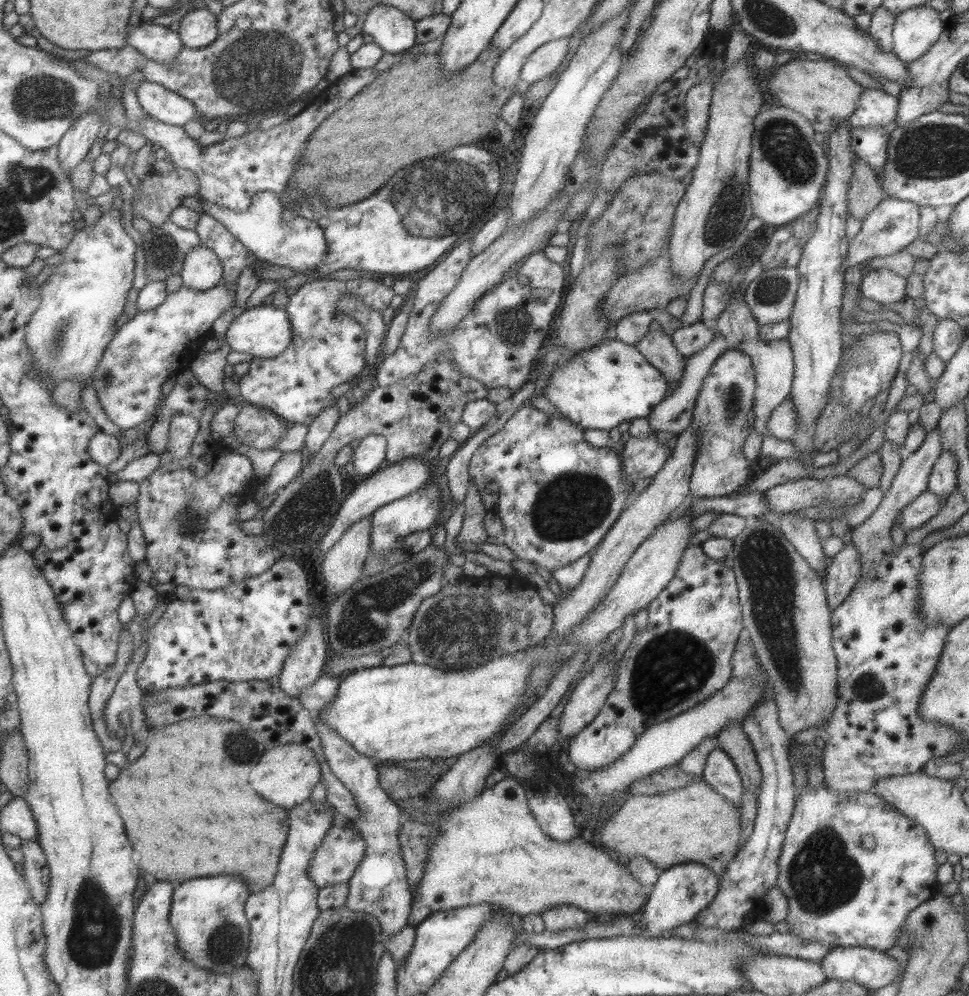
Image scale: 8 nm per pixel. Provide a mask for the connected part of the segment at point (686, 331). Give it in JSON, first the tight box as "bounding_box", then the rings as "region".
{"bounding_box":[671,321,716,358],"region":[[[697,321],[693,324],[681,325],[671,335],[675,350],[685,358],[701,351],[704,345],[716,337],[716,330],[712,324]]]}

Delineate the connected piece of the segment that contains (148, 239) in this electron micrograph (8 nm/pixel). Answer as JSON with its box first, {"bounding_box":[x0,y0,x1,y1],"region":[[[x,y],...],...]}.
{"bounding_box":[143,220,201,281],"region":[[[167,220],[158,227],[151,227],[143,236],[145,278],[163,281],[172,274],[180,274],[186,252],[201,244],[194,230],[181,228]]]}

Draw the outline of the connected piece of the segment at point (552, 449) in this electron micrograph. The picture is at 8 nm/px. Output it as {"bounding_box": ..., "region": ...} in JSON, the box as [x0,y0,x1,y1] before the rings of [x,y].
{"bounding_box":[468,405,632,572],"region":[[[531,405],[519,406],[511,417],[495,432],[495,434],[489,436],[487,440],[483,440],[479,446],[473,452],[469,464],[468,475],[470,478],[477,482],[490,483],[491,480],[498,485],[499,496],[497,498],[495,513],[499,517],[499,520],[504,524],[504,544],[511,550],[511,552],[519,559],[523,559],[528,563],[536,564],[541,568],[551,572],[563,568],[565,565],[569,565],[570,562],[581,558],[584,554],[592,551],[603,538],[603,535],[612,527],[615,519],[621,514],[624,509],[624,503],[627,502],[627,497],[632,488],[629,482],[626,482],[622,478],[622,464],[620,456],[608,445],[605,447],[596,447],[589,444],[583,438],[584,430],[570,423],[563,418],[555,418],[555,416],[549,416],[541,410],[535,409]]]}

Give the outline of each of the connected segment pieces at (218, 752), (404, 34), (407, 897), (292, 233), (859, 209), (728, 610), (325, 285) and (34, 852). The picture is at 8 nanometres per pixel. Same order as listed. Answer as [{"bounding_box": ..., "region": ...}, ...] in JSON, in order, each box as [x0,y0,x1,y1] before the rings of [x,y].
[{"bounding_box":[108,715,289,894],"region":[[[209,715],[180,720],[173,724],[156,728],[152,733],[149,729],[145,752],[143,752],[135,762],[124,764],[120,767],[117,778],[108,782],[109,796],[118,810],[118,815],[123,821],[131,849],[134,852],[137,850],[137,854],[139,854],[139,856],[135,856],[138,869],[141,869],[144,873],[153,875],[156,880],[175,884],[179,884],[190,878],[207,877],[213,874],[239,874],[248,884],[247,890],[249,890],[250,894],[263,892],[263,888],[270,885],[273,877],[275,877],[279,856],[286,842],[289,829],[288,809],[275,806],[264,798],[261,798],[249,788],[249,784],[247,784],[246,781],[248,773],[253,766],[255,766],[255,763],[259,760],[260,754],[263,751],[265,751],[265,749],[263,748],[261,735],[259,733],[256,733],[254,730],[249,730],[249,728],[243,728],[243,725],[238,722]]]},{"bounding_box":[361,4,416,57],"region":[[[375,4],[363,18],[361,28],[362,35],[372,36],[372,42],[383,52],[398,57],[416,44],[415,24],[413,18],[397,8],[387,4]]]},{"bounding_box":[313,713,412,937],"region":[[[318,713],[313,716],[325,760],[330,771],[351,793],[354,804],[359,809],[359,816],[351,820],[365,842],[365,853],[357,869],[348,880],[348,894],[345,909],[361,911],[374,916],[383,934],[390,937],[406,924],[406,918],[411,910],[412,894],[405,870],[405,862],[401,858],[401,848],[397,842],[397,831],[401,823],[407,819],[407,814],[387,796],[378,785],[375,761],[369,759],[343,740],[334,730],[330,730]]]},{"bounding_box":[199,191,326,272],"region":[[[257,191],[253,194],[250,205],[244,211],[229,210],[226,206],[216,205],[214,202],[205,201],[199,198],[200,213],[205,213],[220,222],[252,255],[264,262],[277,264],[277,266],[287,266],[291,270],[304,272],[318,265],[318,262],[326,253],[326,242],[323,231],[311,220],[304,218],[293,218],[291,222],[281,223],[282,196],[273,191]]]},{"bounding_box":[846,156,885,221],"region":[[[856,156],[853,157],[853,175],[848,182],[846,212],[851,218],[862,221],[870,210],[885,198],[878,183],[876,172]]]},{"bounding_box":[567,545,744,772],"region":[[[688,545],[682,552],[678,565],[676,566],[673,578],[667,583],[667,586],[646,606],[647,624],[643,630],[635,632],[633,638],[629,641],[623,656],[618,662],[616,669],[615,682],[612,691],[608,694],[605,704],[601,710],[594,716],[591,722],[587,723],[574,737],[571,737],[567,746],[567,756],[569,762],[573,764],[575,769],[581,769],[591,772],[595,768],[602,768],[611,764],[615,759],[629,750],[629,747],[634,743],[634,740],[648,726],[657,724],[658,722],[667,720],[676,714],[686,711],[688,708],[693,708],[699,702],[712,696],[714,692],[721,690],[727,681],[731,680],[730,675],[730,660],[735,646],[735,643],[744,634],[742,629],[742,616],[740,613],[740,604],[738,603],[738,591],[736,588],[736,578],[731,567],[725,566],[722,561],[716,561],[702,553],[700,545]]]},{"bounding_box":[239,276,394,426],"region":[[[327,276],[305,282],[293,295],[289,297],[285,310],[291,325],[290,343],[286,349],[275,358],[261,359],[253,357],[247,373],[241,376],[239,384],[239,401],[245,404],[260,406],[272,414],[277,415],[290,426],[303,424],[308,426],[324,408],[331,406],[335,400],[329,391],[339,384],[354,384],[355,376],[365,366],[366,334],[363,326],[356,320],[336,310],[336,302],[341,295],[358,295],[369,308],[381,312],[387,308],[394,295],[391,287],[383,285],[381,280],[355,278],[349,280],[335,280]]]},{"bounding_box":[20,840,50,906],"region":[[[35,840],[22,841],[20,845],[21,855],[23,856],[24,871],[21,872],[28,884],[29,893],[33,903],[41,906],[49,886],[50,874],[44,853]]]}]

